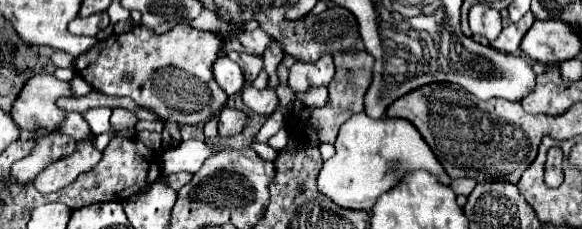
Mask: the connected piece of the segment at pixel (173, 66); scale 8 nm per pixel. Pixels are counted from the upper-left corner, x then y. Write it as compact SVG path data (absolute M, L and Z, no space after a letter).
M176 25L164 35L156 35L146 27L134 27L128 33L98 41L92 51L80 55L76 59L76 73L106 95L132 97L138 105L158 113L164 121L198 125L216 117L228 105L228 95L212 73L220 51L220 35L188 25Z

